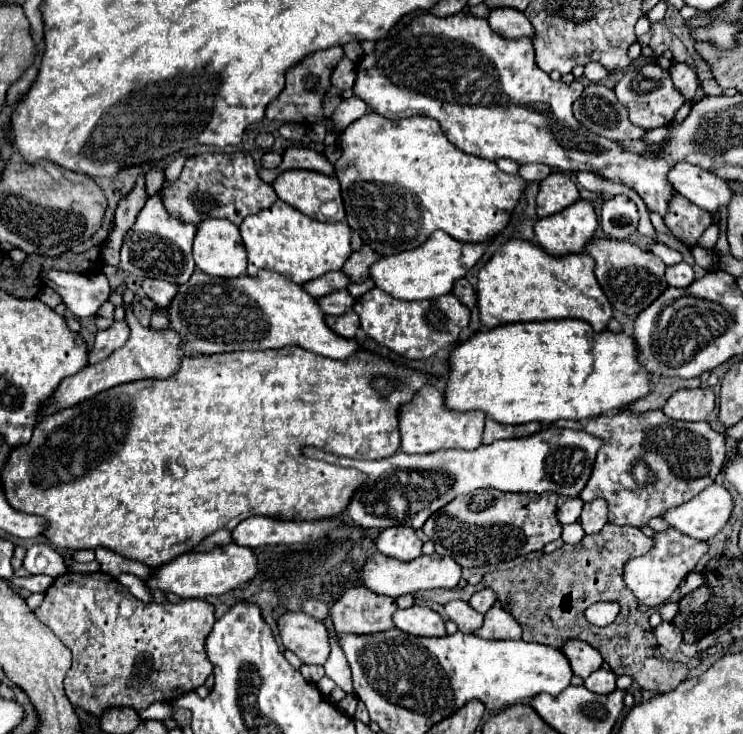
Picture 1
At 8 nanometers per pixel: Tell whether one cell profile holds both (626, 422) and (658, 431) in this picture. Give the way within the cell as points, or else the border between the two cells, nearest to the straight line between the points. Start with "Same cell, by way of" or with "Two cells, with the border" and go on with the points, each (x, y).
Same cell, by way of (646, 429)

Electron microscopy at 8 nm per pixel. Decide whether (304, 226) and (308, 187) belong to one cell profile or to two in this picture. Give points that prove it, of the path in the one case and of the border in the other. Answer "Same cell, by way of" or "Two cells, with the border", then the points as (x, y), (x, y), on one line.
Two cells, with the border (279, 198), (288, 203), (288, 205), (298, 209), (300, 213), (316, 219), (316, 221), (337, 223), (345, 220)

